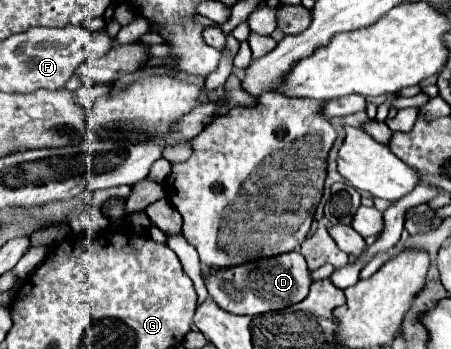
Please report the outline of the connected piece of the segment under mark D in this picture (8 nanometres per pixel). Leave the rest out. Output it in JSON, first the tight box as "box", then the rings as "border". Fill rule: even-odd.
{"box":[205,252,311,314],"border":[[[285,252],[271,258],[251,260],[241,266],[209,268],[205,272],[205,286],[215,304],[231,314],[265,314],[301,302],[309,292],[311,276],[305,258],[299,252]]]}

